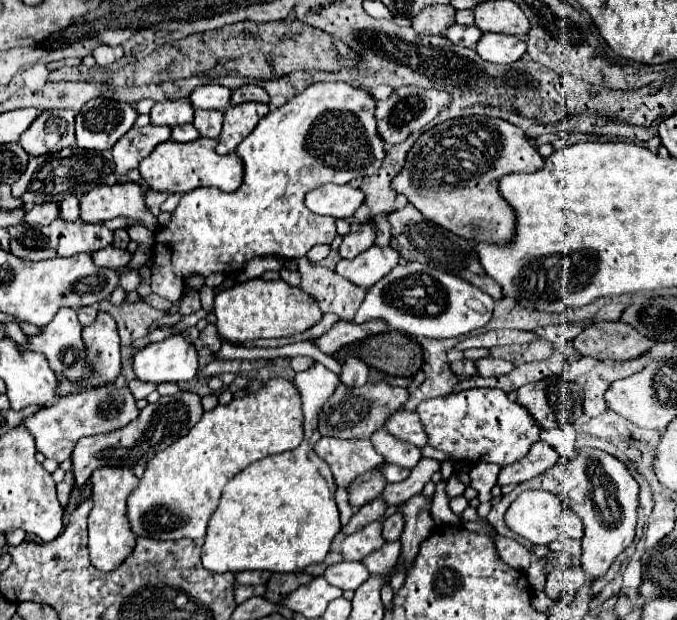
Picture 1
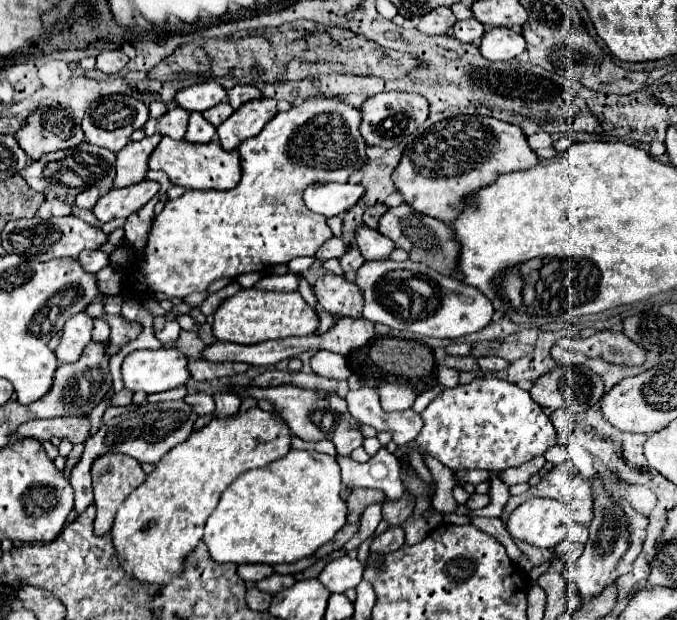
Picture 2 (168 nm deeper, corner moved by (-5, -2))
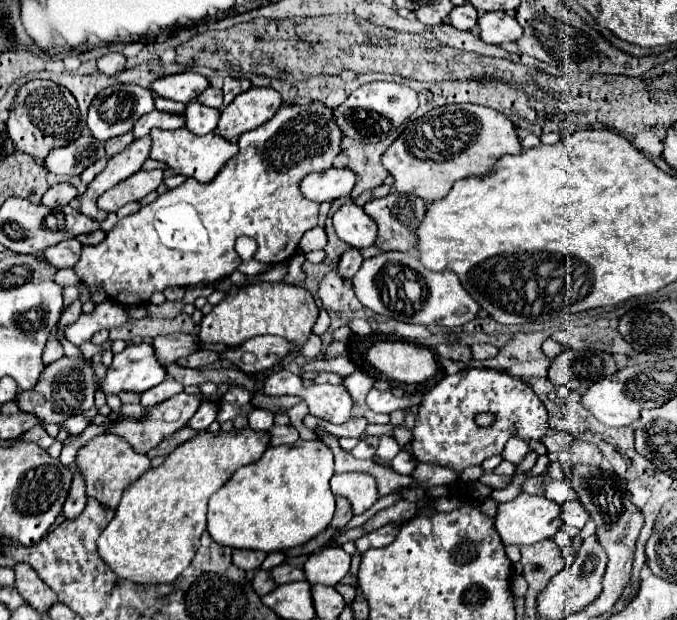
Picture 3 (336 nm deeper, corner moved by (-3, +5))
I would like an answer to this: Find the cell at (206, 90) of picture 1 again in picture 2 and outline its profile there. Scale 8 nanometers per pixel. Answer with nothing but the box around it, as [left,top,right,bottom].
[176,81,226,111]

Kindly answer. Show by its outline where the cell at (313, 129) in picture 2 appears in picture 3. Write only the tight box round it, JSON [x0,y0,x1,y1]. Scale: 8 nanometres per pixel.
[74,102,342,306]

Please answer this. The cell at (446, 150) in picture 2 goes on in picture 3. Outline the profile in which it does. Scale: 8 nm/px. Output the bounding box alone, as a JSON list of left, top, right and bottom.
[382,104,520,202]

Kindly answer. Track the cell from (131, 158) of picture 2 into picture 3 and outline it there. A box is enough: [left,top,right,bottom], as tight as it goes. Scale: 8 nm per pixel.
[78,136,150,220]

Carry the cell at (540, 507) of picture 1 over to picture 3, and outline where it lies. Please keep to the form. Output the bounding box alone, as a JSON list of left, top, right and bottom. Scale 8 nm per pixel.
[494,494,562,546]

